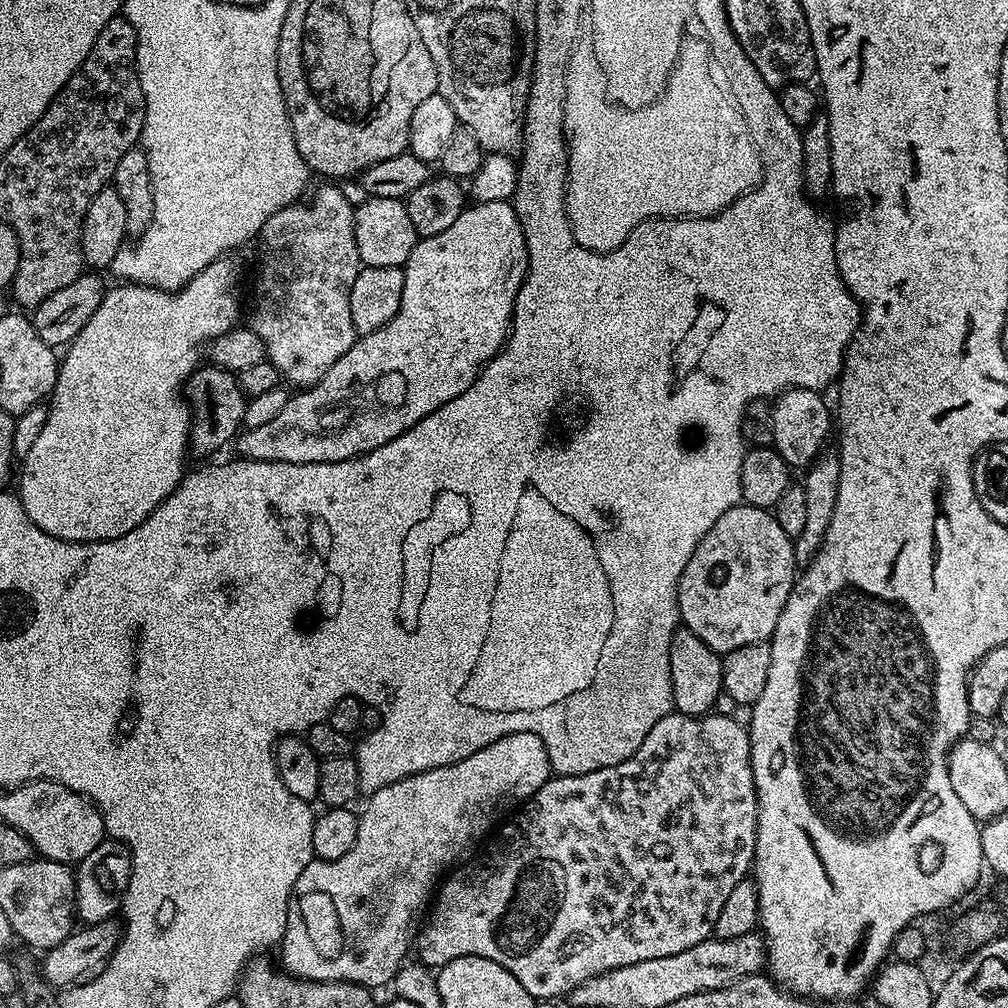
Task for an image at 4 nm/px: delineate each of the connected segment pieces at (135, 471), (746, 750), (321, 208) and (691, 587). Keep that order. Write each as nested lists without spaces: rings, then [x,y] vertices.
[[[221,258],[210,262],[198,273],[185,288],[179,288],[176,292],[167,292],[161,288],[147,288],[145,284],[133,284],[120,282],[117,288],[109,287],[105,291],[102,302],[94,314],[90,314],[90,322],[82,326],[82,330],[71,344],[67,345],[68,352],[58,364],[56,373],[56,385],[52,388],[50,403],[47,405],[48,417],[46,426],[42,426],[42,434],[38,434],[34,446],[22,458],[24,469],[19,469],[20,489],[18,495],[20,504],[26,510],[26,514],[46,534],[50,534],[59,540],[70,542],[90,542],[91,540],[113,540],[122,538],[134,530],[143,520],[153,512],[168,495],[175,490],[186,475],[184,459],[190,456],[190,437],[192,435],[192,409],[186,399],[185,388],[201,363],[199,348],[204,340],[211,342],[222,334],[226,334],[231,328],[237,327],[240,316],[240,272],[232,258]]]
[[[673,710],[659,720],[650,734],[646,734],[642,746],[638,746],[636,753],[626,762],[594,770],[590,774],[553,775],[499,829],[500,837],[496,844],[489,846],[488,852],[460,866],[465,868],[457,867],[439,885],[414,941],[415,955],[420,955],[417,956],[419,963],[439,970],[446,962],[459,956],[490,958],[490,962],[498,962],[498,966],[510,970],[510,974],[526,986],[533,1000],[543,1002],[555,996],[567,997],[579,984],[598,974],[606,974],[622,966],[634,966],[634,962],[650,962],[650,958],[670,958],[670,954],[682,954],[682,950],[690,950],[690,946],[698,946],[698,942],[709,939],[715,933],[718,914],[722,914],[726,898],[730,898],[738,882],[746,879],[756,858],[758,806],[754,770],[750,762],[750,738],[747,727],[738,721],[730,716],[715,714],[683,716]]]
[[[320,188],[312,204],[304,203],[297,202],[278,210],[278,214],[262,226],[258,237],[260,273],[256,276],[256,297],[252,300],[250,320],[254,334],[262,338],[267,360],[289,385],[297,384],[295,387],[300,390],[319,382],[326,370],[330,370],[358,339],[354,318],[350,318],[350,286],[354,286],[354,278],[358,278],[362,267],[358,242],[354,238],[356,210],[342,188]]]
[[[743,502],[735,504],[698,542],[686,570],[680,575],[678,606],[683,627],[689,628],[706,646],[721,654],[738,650],[738,646],[765,643],[778,626],[782,606],[798,579],[796,555],[792,549],[793,537],[778,526],[775,515],[769,509],[755,508]]]

